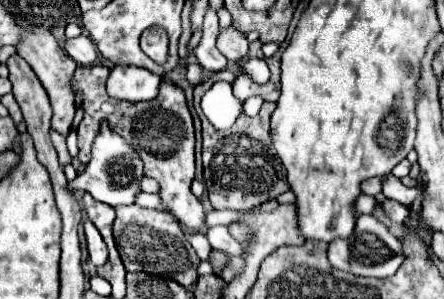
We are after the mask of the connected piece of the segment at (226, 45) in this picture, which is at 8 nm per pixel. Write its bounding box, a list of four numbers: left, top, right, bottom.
[216,25,248,61]

